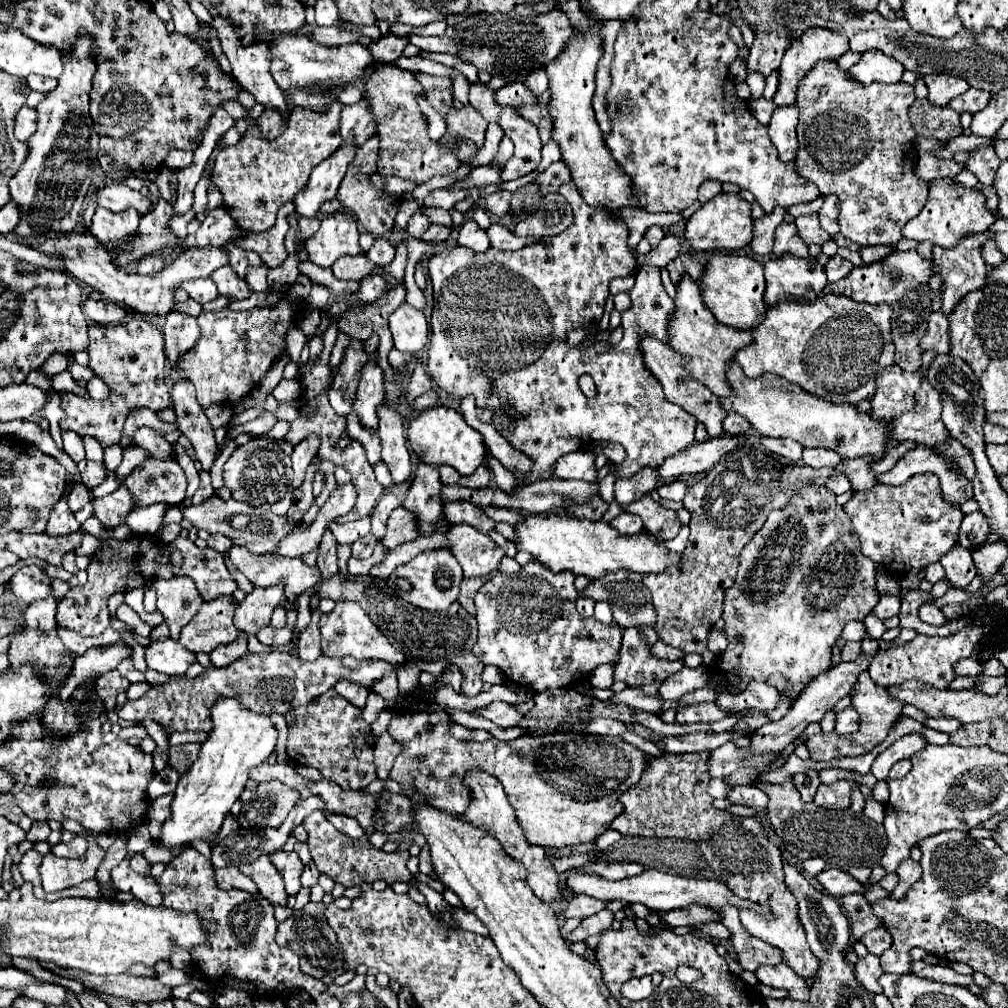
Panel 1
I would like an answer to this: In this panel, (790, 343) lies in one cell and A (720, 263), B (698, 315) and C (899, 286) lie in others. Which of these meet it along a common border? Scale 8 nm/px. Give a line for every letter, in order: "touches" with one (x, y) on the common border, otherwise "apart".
A: touches (762, 320)
B: touches (745, 346)
C: touches (856, 300)

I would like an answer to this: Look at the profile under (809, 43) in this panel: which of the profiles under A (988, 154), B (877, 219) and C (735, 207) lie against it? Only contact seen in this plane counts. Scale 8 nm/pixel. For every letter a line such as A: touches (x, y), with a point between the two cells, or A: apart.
A: apart
B: touches (807, 73)
C: apart

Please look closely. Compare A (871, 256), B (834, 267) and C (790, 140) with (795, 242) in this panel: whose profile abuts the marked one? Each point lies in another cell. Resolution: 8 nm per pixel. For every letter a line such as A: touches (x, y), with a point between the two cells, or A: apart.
A: apart
B: apart
C: apart

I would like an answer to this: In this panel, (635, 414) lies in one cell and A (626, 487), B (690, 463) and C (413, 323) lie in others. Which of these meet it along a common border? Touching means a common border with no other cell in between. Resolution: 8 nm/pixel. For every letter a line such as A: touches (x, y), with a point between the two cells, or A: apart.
A: touches (638, 472)
B: touches (674, 454)
C: touches (429, 334)

